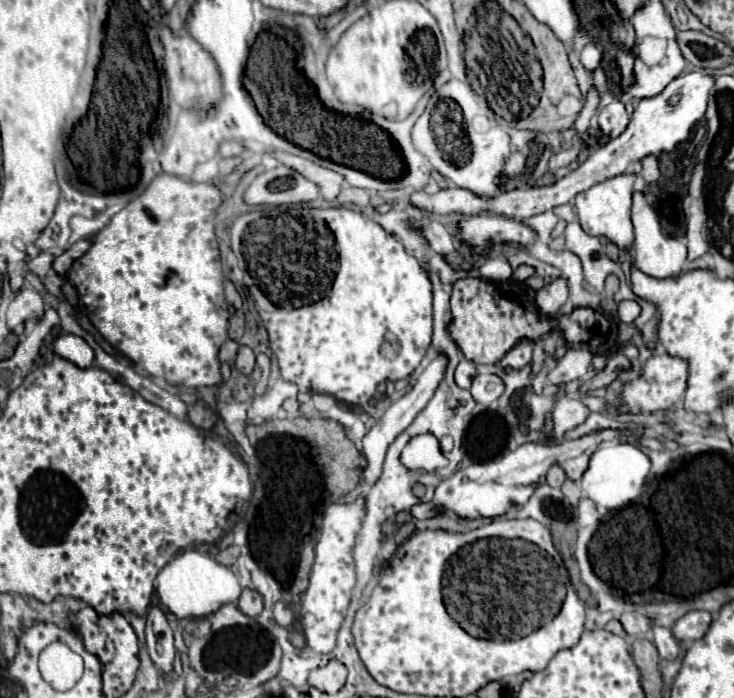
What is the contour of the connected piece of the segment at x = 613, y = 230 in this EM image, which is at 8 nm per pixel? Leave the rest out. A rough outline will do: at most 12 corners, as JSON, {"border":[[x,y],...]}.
{"border":[[633,174],[575,196],[581,228],[633,248]]}

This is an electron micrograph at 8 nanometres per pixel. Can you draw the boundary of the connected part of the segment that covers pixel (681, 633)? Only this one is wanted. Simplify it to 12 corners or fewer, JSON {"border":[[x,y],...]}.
{"border":[[693,610],[671,632],[677,640],[699,640],[711,614]]}

